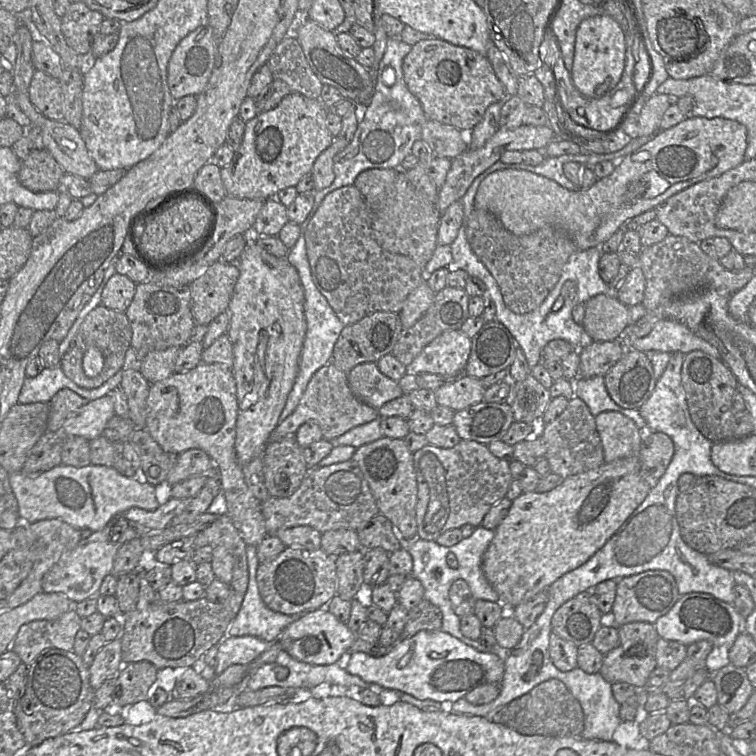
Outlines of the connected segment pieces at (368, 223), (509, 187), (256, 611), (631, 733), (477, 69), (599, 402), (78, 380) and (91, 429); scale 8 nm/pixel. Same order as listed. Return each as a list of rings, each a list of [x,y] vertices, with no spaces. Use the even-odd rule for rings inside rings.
[[[355,185],[341,187],[326,195],[307,224],[305,245],[313,282],[345,326],[379,311],[399,313],[409,294],[426,281],[423,269],[412,259],[388,252],[375,241],[370,212]]]
[[[690,117],[686,118],[676,126],[658,132],[658,134],[649,142],[641,146],[639,149],[628,154],[614,169],[614,171],[607,177],[597,179],[594,185],[584,190],[567,190],[553,180],[544,176],[534,174],[526,170],[504,169],[498,170],[489,174],[479,185],[475,200],[474,207],[485,209],[495,215],[501,224],[511,233],[522,236],[536,232],[545,227],[551,227],[560,230],[568,235],[578,250],[587,250],[593,247],[599,247],[602,243],[608,240],[615,232],[622,228],[626,220],[633,218],[648,210],[652,210],[660,203],[675,195],[676,193],[694,185],[697,182],[717,177],[726,171],[739,166],[745,161],[745,153],[747,149],[747,129],[744,125],[725,118],[705,118],[705,117]]]
[[[246,546],[246,557],[249,572],[248,589],[238,614],[227,630],[227,636],[250,635],[268,642],[277,641],[283,629],[305,613],[286,615],[269,609],[260,596],[256,581],[256,572],[260,565],[256,546]]]
[[[648,687],[638,690],[639,707],[632,721],[621,722],[616,728],[612,741],[628,749],[649,750],[650,741],[640,734],[641,723],[650,715],[645,709]]]
[[[439,39],[414,44],[404,58],[402,70],[409,91],[421,103],[426,117],[460,131],[472,131],[491,104],[507,98],[486,56]]]
[[[599,375],[597,379],[592,380],[577,378],[574,384],[575,396],[586,403],[593,416],[605,411],[616,411],[632,419],[643,433],[647,431],[645,421],[638,410],[623,408],[611,399],[605,386],[604,376]]]
[[[99,305],[86,316],[80,325],[77,333],[71,340],[65,354],[60,360],[60,367],[64,374],[76,385],[86,389],[97,388],[122,370],[131,338],[132,329],[125,313]],[[89,347],[98,348],[104,358],[104,367],[102,371],[96,377],[92,378],[85,375],[82,367],[83,356]]]
[[[109,396],[89,401],[70,414],[61,431],[67,436],[80,436],[88,441],[102,435],[107,422],[115,415],[114,405]]]

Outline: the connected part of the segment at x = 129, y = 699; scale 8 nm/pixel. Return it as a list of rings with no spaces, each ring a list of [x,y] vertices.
[[[148,661],[123,664],[118,672],[118,684],[121,686],[118,704],[123,707],[147,701],[149,689],[156,681],[157,672],[158,669]]]

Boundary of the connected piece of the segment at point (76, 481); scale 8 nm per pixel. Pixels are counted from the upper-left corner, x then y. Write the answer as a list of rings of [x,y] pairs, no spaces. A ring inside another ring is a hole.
[[[59,465],[37,475],[23,471],[10,473],[9,481],[18,503],[21,521],[28,524],[56,519],[81,531],[96,532],[103,529],[114,515],[129,508],[152,511],[159,506],[154,485],[141,477],[123,476],[112,466]]]

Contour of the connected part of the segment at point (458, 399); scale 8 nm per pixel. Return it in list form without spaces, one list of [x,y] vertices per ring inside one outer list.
[[[461,374],[455,381],[437,388],[434,393],[438,405],[456,412],[482,402],[485,389],[480,379]]]

